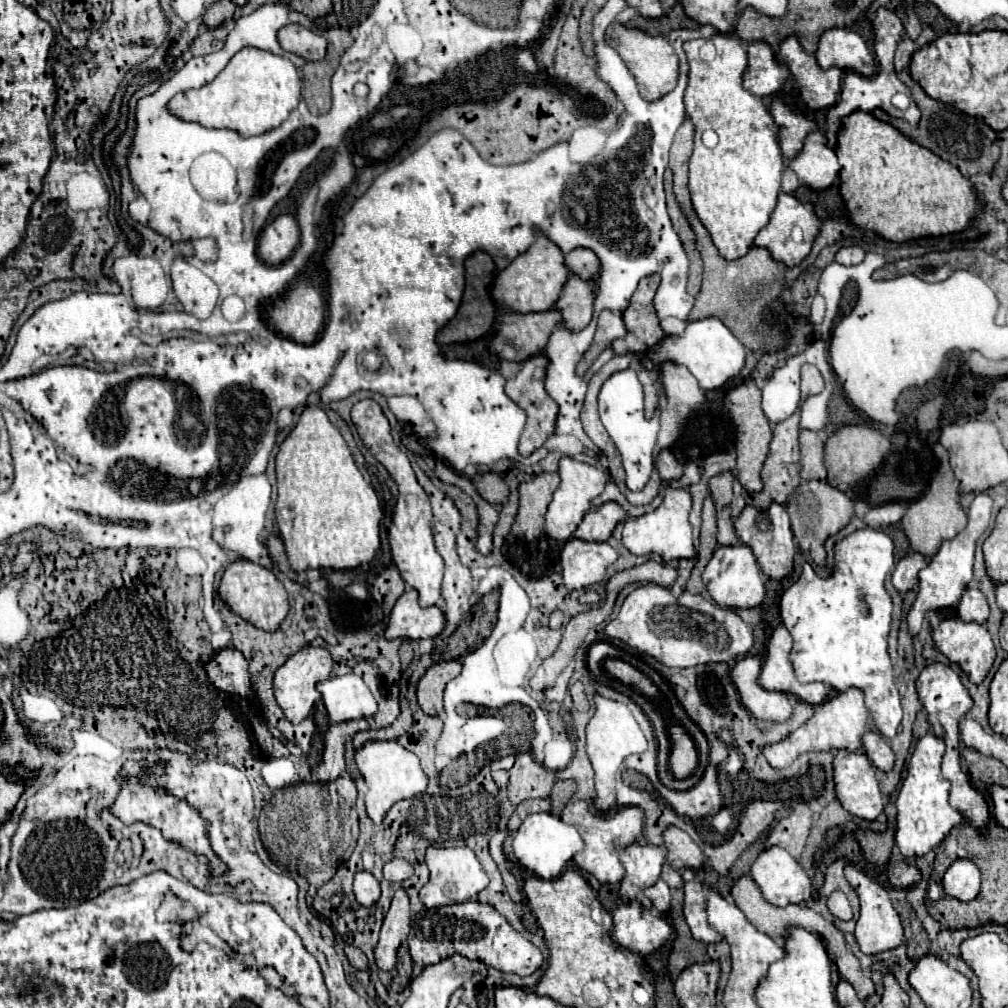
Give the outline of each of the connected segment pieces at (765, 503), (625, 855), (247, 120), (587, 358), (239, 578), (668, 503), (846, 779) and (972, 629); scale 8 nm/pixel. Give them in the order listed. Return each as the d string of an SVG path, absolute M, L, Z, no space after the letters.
M794 413L792 417L788 417L786 421L778 423L774 427L772 433L772 443L770 443L770 453L768 459L764 463L762 469L762 481L764 481L764 489L760 493L752 493L752 505L766 511L770 507L770 503L786 503L788 495L798 487L800 483L800 443L798 443L798 435L800 435L800 413Z
M634 843L620 853L620 861L626 869L626 875L620 883L620 899L624 903L638 901L642 907L652 907L650 899L644 895L644 889L658 881L666 861L666 851L662 847Z
M246 47L230 59L214 81L200 89L178 93L168 107L184 121L196 121L214 129L232 129L242 137L252 137L278 127L298 107L300 97L302 79L292 61L270 51Z
M602 311L598 317L598 331L594 337L594 343L590 345L590 349L586 351L586 355L582 357L582 361L576 367L578 375L584 375L588 371L588 367L594 363L594 359L612 345L614 339L624 337L626 335L626 327L622 323L622 315L614 313L614 311Z
M246 559L234 561L226 567L218 587L218 595L232 609L234 615L264 631L278 631L282 619L286 619L288 615L288 593L284 585L276 579L272 571Z
M666 487L662 503L658 509L652 513L640 515L636 519L628 519L622 529L622 543L628 551L634 555L646 555L646 553L656 553L660 555L666 563L674 559L692 559L696 555L694 551L694 539L692 539L692 525L688 521L692 507L692 497L684 489L676 487Z
M842 749L842 751L836 753L836 757L834 757L834 783L836 783L838 801L852 815L858 815L862 819L874 821L882 813L884 801L882 801L880 783L876 779L876 767L868 761L868 757L862 751L854 751L852 753L852 751Z
M944 619L940 623L940 627L932 633L932 639L936 643L936 647L952 661L956 663L970 679L970 683L978 685L986 679L988 671L994 665L996 659L996 647L992 643L992 637L988 633L988 629L980 623L966 623L962 619Z

